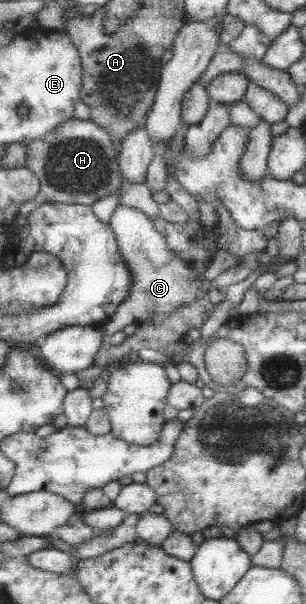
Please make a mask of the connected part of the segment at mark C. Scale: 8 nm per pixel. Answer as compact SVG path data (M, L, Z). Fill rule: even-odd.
M118 204L107 221L114 235L120 259L130 274L130 290L128 298L116 306L114 314L105 321L102 341L126 325L137 325L150 317L164 317L198 299L205 299L208 293L208 282L202 282L201 276L191 271L182 258L178 258L172 250L168 250L164 236L156 231L154 224L144 213L132 207Z

